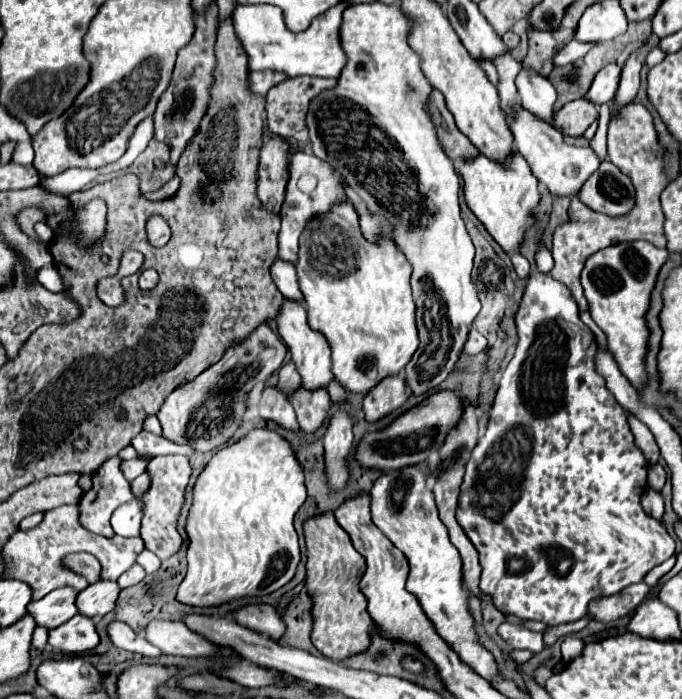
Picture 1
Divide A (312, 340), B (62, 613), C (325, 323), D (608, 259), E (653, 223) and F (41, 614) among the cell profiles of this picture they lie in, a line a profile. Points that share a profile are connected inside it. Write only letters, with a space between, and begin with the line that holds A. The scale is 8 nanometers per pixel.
A
B F
C
D
E

